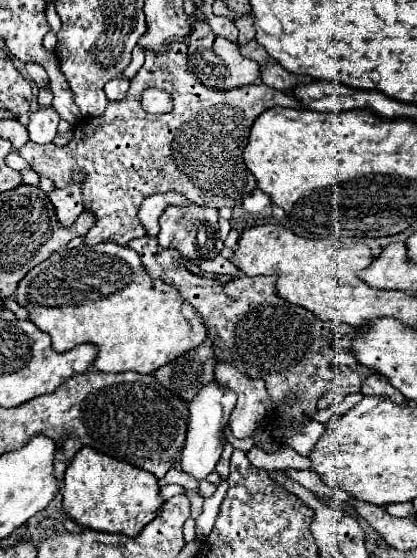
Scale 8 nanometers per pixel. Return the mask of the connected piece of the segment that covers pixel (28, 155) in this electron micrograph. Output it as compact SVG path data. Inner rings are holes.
M173 41L173 45L165 49L165 53L145 53L145 63L135 75L133 85L129 87L125 97L121 101L111 101L101 117L81 119L75 125L75 135L67 145L37 145L33 141L27 141L17 153L41 177L51 179L55 187L65 187L69 183L69 171L87 171L87 179L83 181L83 199L89 199L89 205L85 205L85 209L97 217L95 227L87 233L87 243L95 245L113 239L119 245L127 245L127 241L145 235L145 227L141 227L141 223L137 221L137 211L147 195L177 191L197 205L207 205L215 209L241 205L243 199L251 195L257 185L255 177L243 161L243 149L247 145L249 129L263 111L275 105L303 107L301 101L295 99L291 93L281 93L263 83L231 91L215 91L197 83L195 75L187 67L187 45L181 41ZM147 87L167 91L171 95L173 109L161 115L147 113L141 105L141 95Z

